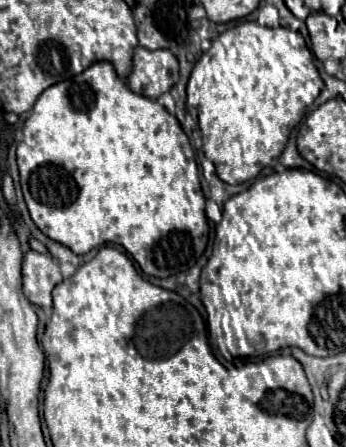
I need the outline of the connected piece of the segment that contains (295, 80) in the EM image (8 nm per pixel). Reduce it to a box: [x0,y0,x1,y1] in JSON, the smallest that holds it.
[186,21,323,185]

